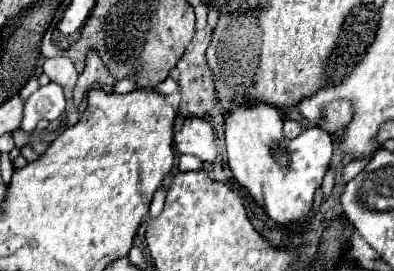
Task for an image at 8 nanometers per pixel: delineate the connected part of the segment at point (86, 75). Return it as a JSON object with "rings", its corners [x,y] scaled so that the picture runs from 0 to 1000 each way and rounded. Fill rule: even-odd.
{"rings":[[[226,185],[221,192],[221,221],[216,221],[216,258],[201,273],[201,295],[190,310],[190,332],[185,332],[185,376],[201,391],[211,354],[226,339],[226,325],[236,317],[256,317],[256,310],[277,310],[287,317],[292,295],[287,280],[272,266],[261,221],[251,214],[251,199],[241,185]]]}

